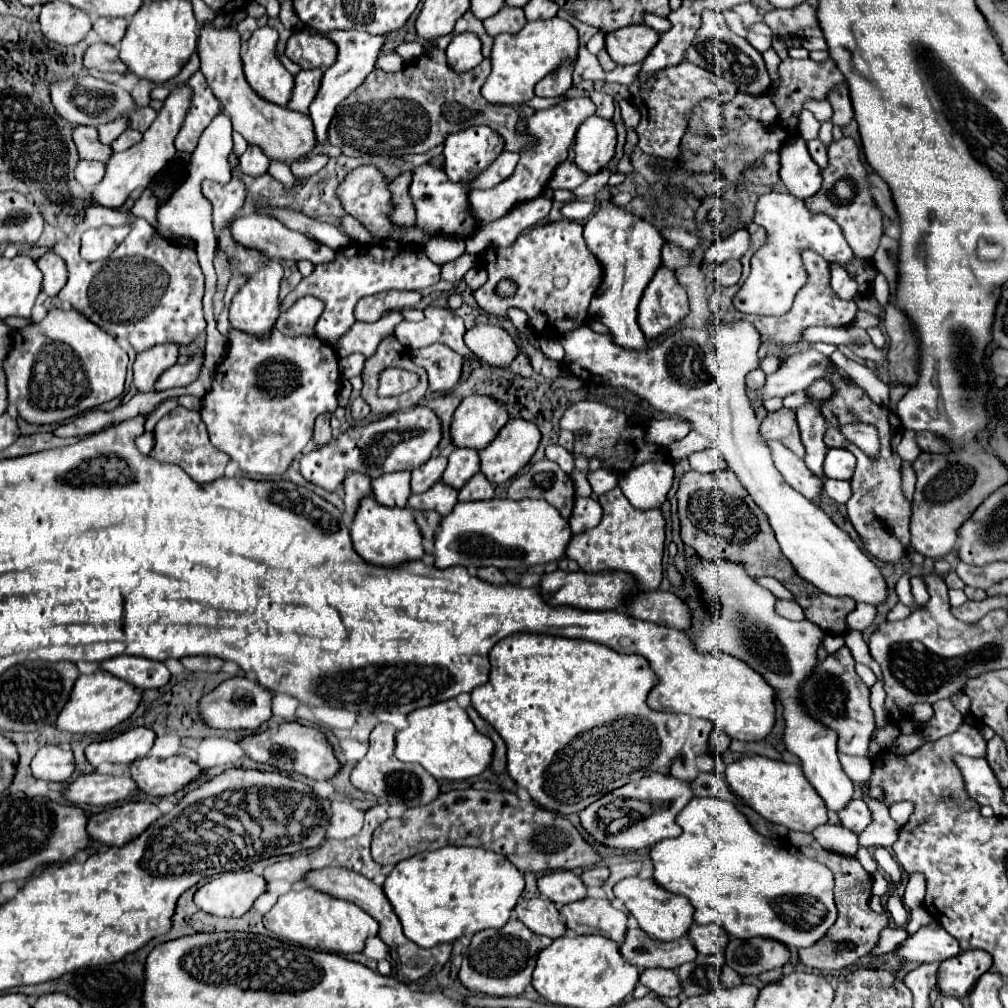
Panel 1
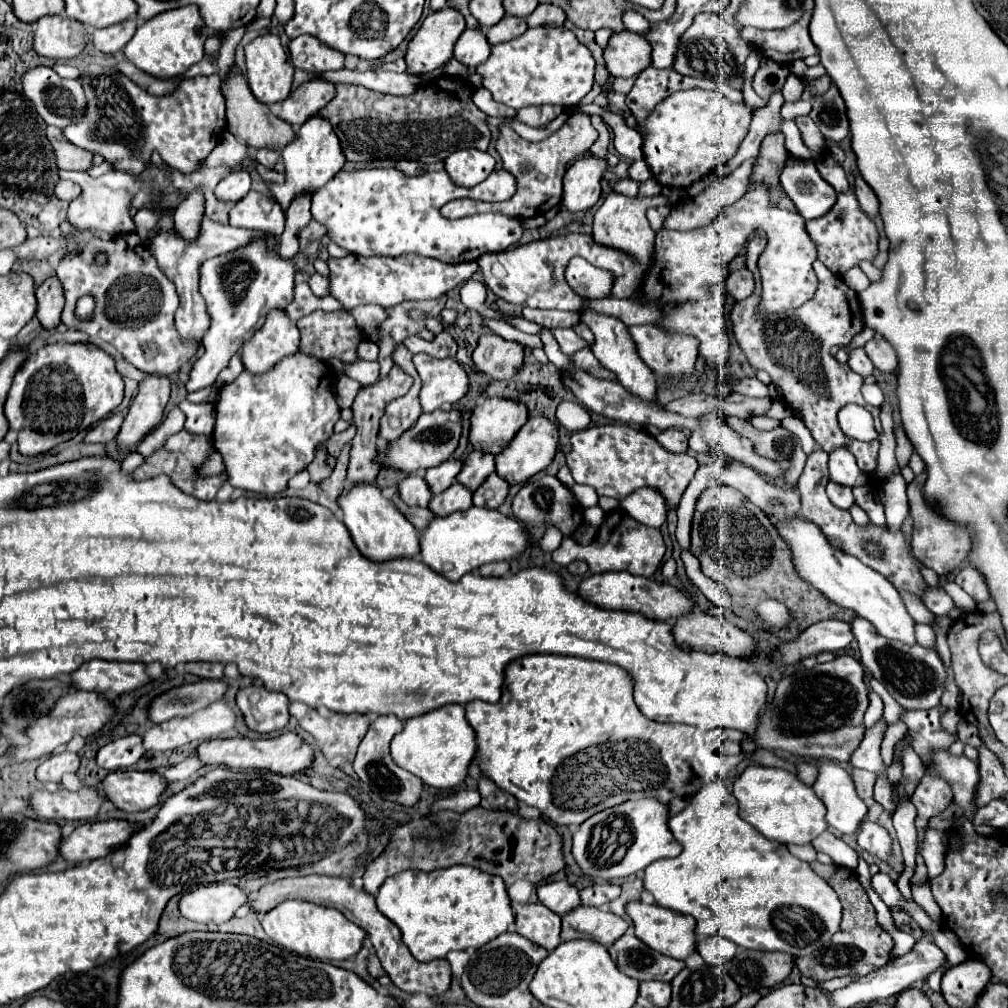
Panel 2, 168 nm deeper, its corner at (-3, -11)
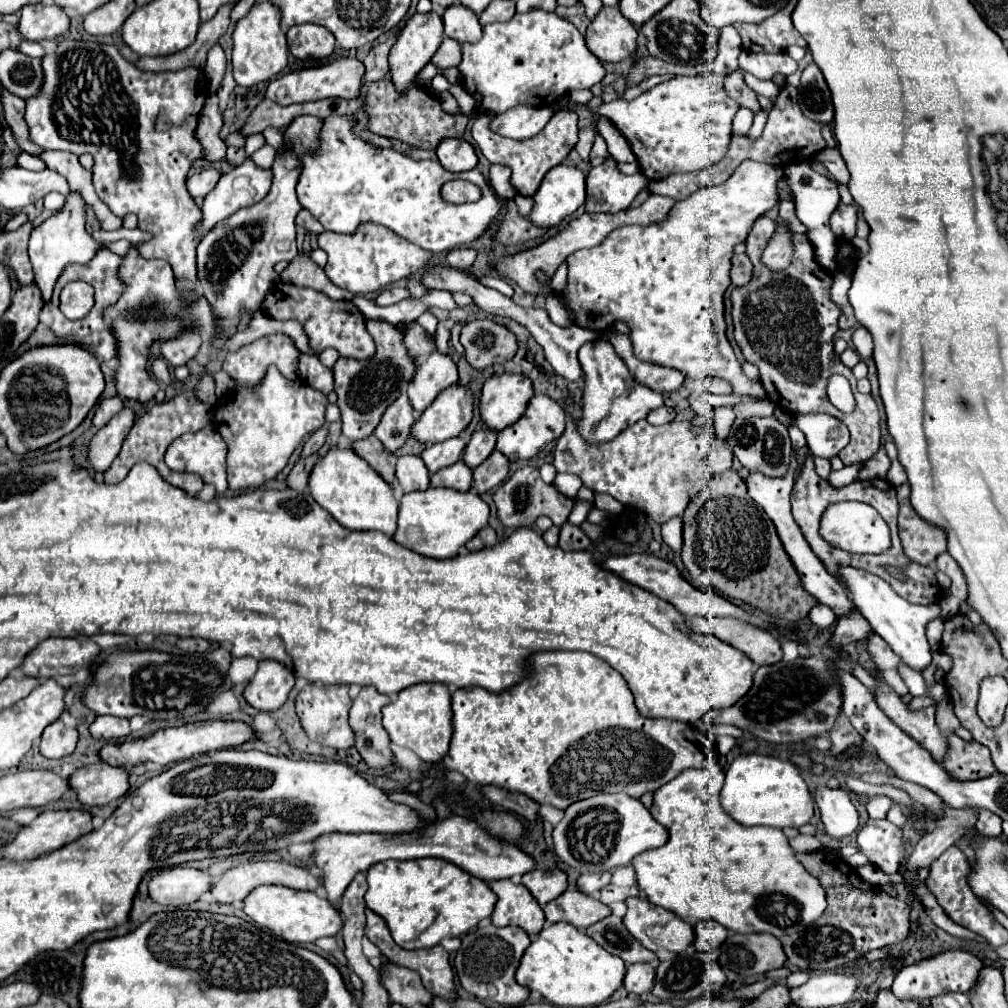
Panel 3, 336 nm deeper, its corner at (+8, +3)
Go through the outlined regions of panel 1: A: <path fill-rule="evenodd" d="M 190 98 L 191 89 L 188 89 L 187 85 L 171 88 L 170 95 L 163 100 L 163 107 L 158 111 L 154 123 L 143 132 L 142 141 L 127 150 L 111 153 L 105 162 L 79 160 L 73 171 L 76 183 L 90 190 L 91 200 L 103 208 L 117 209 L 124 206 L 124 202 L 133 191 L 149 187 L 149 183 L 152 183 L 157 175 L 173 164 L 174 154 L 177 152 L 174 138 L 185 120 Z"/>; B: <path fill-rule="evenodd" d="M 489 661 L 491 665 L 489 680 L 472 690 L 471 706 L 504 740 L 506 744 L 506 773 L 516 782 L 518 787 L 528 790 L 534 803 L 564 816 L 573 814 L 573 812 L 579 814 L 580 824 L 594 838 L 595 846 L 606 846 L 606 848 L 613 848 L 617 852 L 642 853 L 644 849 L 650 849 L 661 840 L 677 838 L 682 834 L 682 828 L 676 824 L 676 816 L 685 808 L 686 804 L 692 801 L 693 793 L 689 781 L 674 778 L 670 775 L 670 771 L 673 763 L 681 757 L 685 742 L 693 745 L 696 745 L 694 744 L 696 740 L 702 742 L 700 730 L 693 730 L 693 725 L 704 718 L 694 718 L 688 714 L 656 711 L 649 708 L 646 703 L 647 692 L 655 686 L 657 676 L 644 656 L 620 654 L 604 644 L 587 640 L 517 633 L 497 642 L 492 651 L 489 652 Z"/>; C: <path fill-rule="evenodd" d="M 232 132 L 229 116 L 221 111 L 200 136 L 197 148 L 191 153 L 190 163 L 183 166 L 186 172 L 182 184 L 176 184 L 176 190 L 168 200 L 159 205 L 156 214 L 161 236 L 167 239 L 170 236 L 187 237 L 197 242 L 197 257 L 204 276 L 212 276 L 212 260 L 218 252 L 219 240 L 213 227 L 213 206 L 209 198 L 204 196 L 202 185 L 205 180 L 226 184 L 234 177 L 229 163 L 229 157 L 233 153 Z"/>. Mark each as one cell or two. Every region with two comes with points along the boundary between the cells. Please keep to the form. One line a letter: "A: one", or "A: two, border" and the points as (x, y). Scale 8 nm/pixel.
A: two, border (105, 162), (103, 175), (90, 190)
B: two, border (669, 775), (651, 772), (634, 782), (628, 782), (606, 795), (602, 795), (578, 813)
C: one

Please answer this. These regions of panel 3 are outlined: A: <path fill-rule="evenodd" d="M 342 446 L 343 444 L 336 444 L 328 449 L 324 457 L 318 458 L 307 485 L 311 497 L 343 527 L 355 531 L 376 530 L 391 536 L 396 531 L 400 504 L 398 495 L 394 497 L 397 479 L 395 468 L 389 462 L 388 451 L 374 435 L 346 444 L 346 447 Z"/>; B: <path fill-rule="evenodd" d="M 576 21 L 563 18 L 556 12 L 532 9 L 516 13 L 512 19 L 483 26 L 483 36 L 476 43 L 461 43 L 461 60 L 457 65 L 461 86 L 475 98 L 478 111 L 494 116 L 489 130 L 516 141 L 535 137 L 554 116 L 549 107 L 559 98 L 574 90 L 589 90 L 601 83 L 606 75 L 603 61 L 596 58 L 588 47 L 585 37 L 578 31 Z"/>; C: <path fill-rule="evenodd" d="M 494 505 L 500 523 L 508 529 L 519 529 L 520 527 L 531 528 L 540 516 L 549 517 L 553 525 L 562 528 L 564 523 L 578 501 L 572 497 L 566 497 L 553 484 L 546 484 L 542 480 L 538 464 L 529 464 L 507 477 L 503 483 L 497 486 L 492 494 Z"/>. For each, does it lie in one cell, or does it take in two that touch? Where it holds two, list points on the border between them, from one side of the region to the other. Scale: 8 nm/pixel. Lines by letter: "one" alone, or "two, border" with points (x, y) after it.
A: two, border (350, 444), (350, 447), (359, 456), (395, 487)
B: two, border (548, 106), (518, 104), (494, 116)
C: one

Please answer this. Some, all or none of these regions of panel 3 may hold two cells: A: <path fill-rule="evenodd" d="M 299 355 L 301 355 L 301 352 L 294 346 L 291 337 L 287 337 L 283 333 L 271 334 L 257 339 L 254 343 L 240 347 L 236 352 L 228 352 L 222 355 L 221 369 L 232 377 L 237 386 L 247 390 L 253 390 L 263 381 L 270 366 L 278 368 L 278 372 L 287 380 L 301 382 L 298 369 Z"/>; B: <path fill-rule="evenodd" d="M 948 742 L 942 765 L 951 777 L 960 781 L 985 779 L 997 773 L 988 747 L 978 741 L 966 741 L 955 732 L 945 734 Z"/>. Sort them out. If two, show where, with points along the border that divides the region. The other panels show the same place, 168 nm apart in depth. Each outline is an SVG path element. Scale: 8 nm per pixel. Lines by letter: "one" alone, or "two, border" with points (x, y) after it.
A: one
B: one

